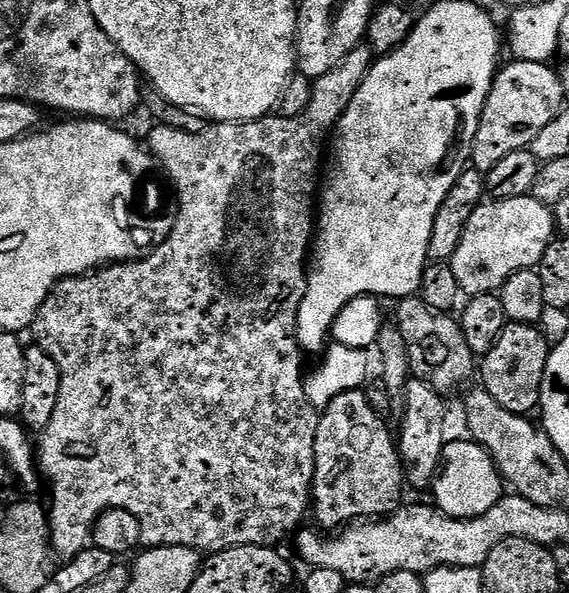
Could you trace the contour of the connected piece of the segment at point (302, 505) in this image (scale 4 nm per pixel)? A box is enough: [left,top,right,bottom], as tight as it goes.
[30,47,373,560]

